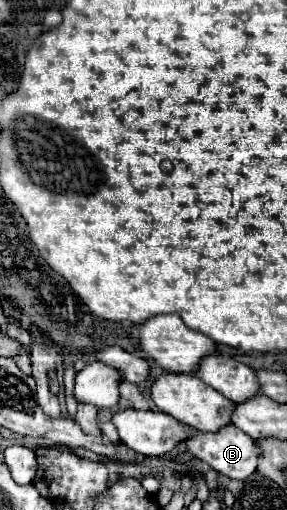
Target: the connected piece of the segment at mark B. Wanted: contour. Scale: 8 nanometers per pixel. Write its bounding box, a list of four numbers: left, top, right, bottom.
[186,425,262,479]

